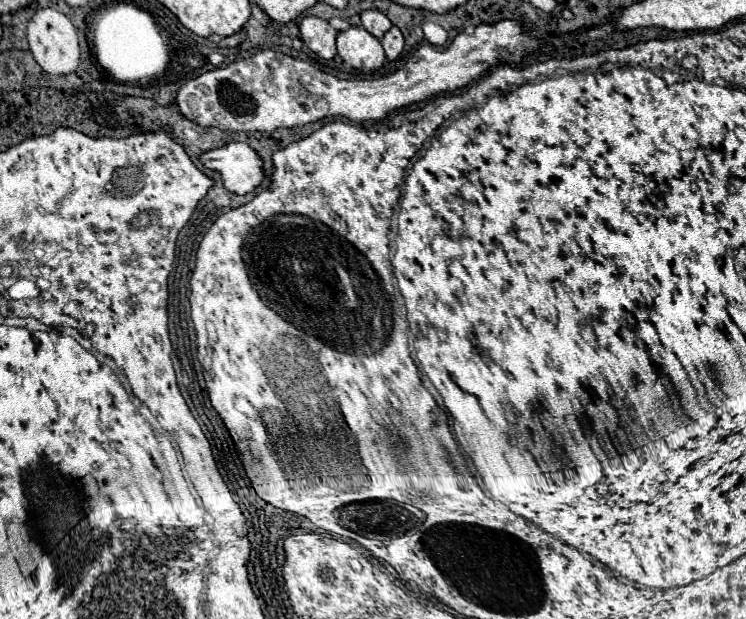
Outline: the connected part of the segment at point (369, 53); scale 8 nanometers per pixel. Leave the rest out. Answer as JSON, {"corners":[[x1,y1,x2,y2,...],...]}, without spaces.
{"corners":[[350,27,338,33,338,55,354,69,378,69,386,61,382,43,362,27]]}

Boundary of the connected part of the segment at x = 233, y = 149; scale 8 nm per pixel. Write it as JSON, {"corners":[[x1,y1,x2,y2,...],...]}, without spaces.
{"corners":[[232,141,220,149,202,153,202,165,222,175,230,193,252,193,264,181,264,161,260,153,244,141]]}

